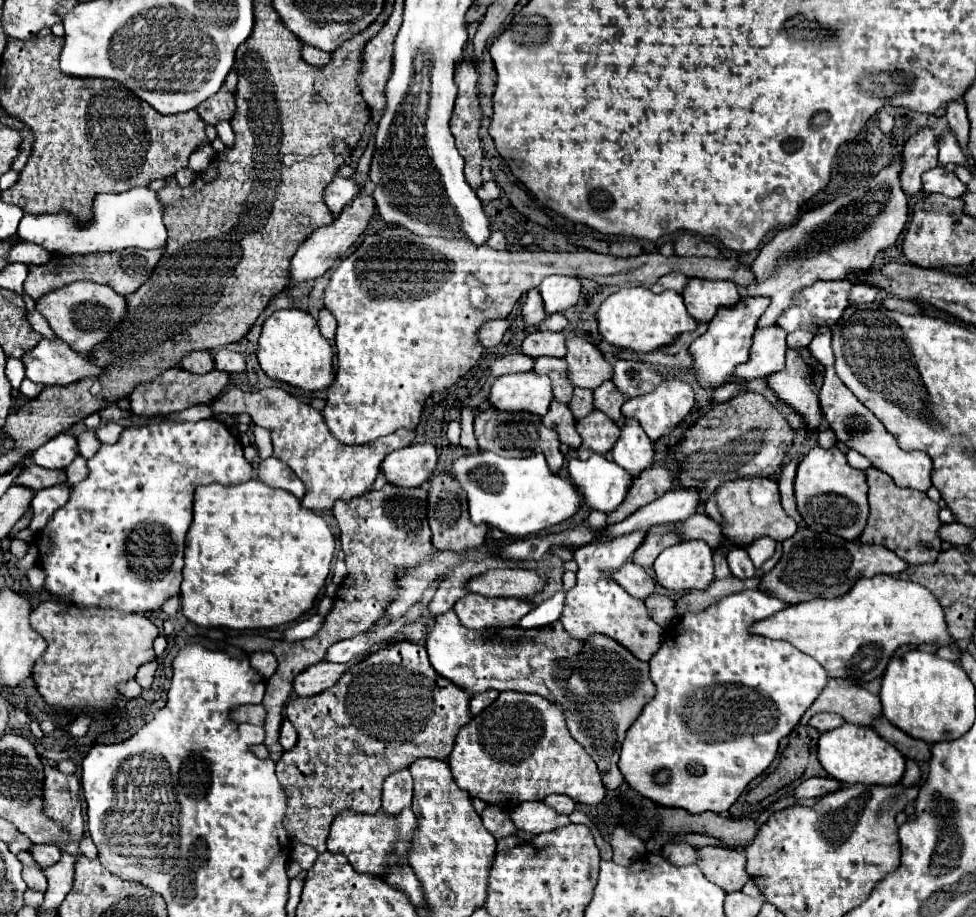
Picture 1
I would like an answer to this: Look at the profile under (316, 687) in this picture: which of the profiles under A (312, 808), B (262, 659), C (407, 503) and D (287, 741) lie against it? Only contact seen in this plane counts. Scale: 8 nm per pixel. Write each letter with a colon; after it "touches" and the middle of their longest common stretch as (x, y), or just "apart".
A: touches (329, 688)
B: apart
C: touches (303, 671)
D: apart

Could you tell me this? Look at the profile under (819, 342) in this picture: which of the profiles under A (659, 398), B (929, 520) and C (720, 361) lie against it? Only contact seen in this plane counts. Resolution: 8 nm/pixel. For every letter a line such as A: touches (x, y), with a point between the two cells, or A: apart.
A: apart
B: touches (895, 482)
C: apart

